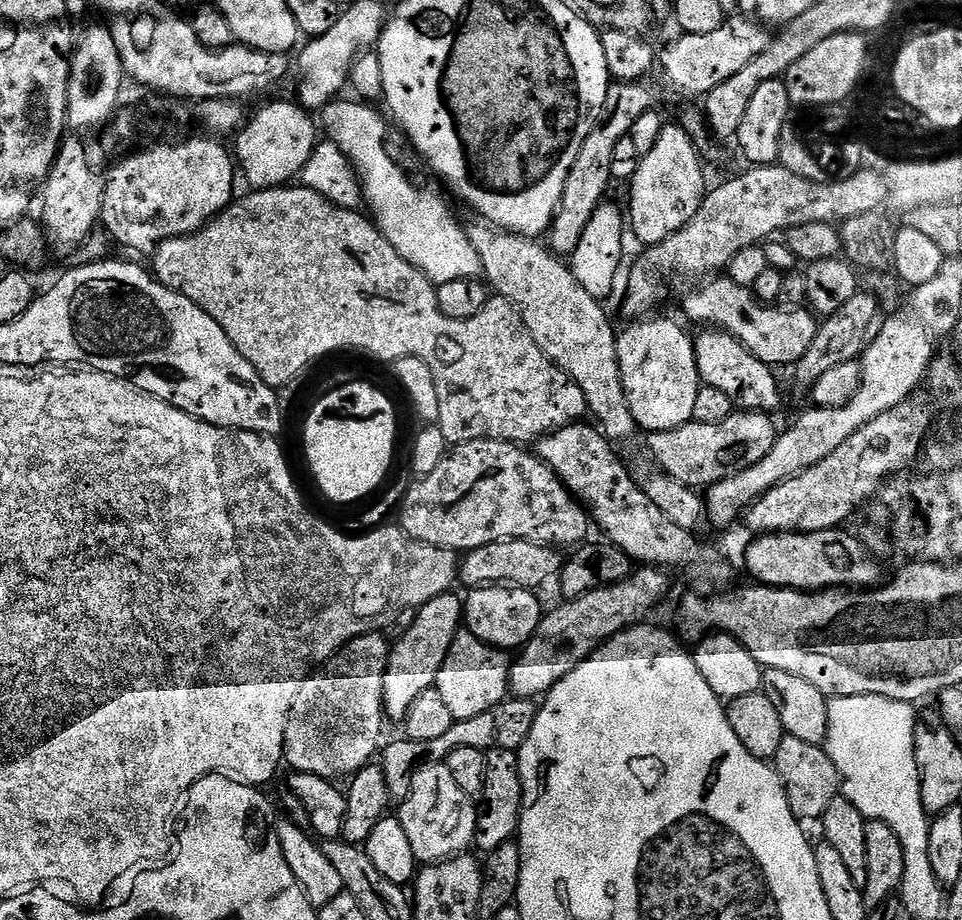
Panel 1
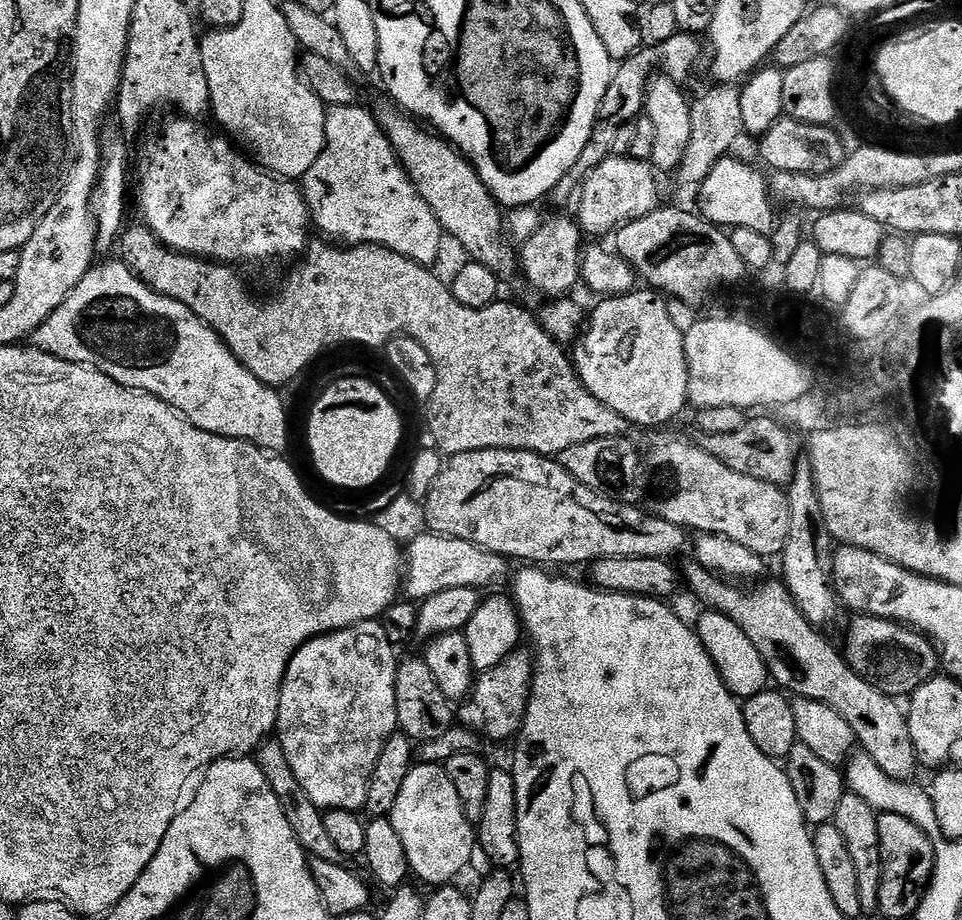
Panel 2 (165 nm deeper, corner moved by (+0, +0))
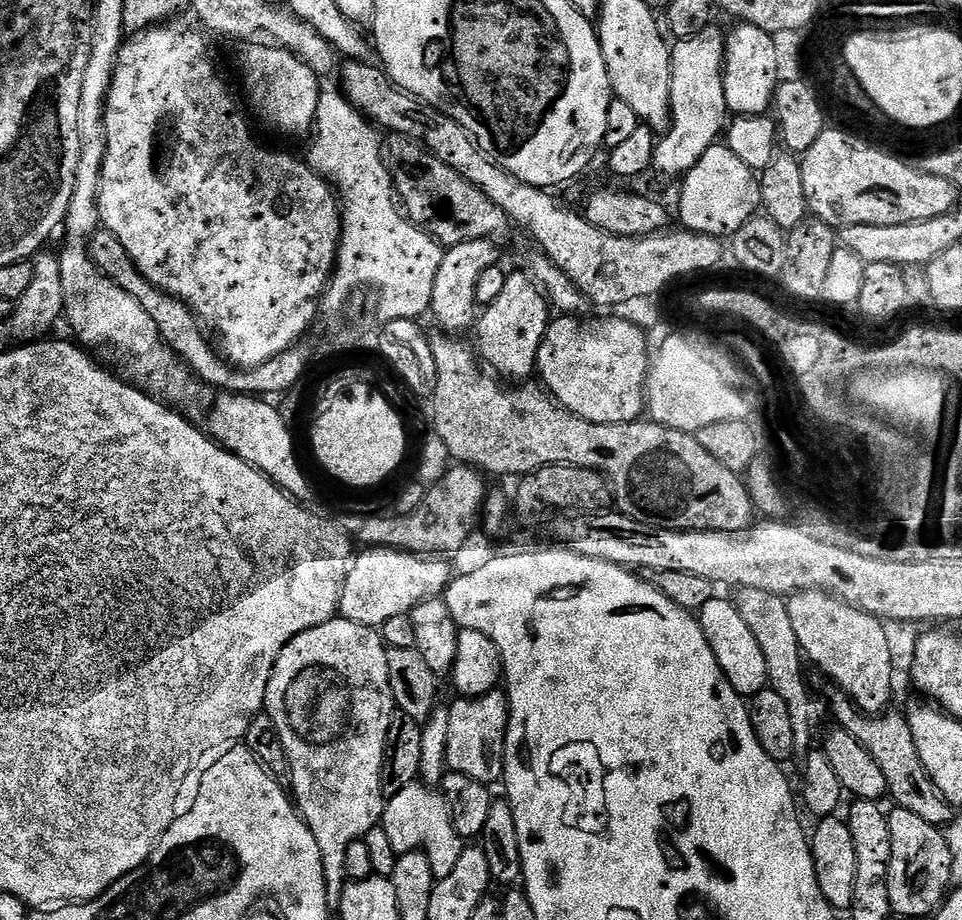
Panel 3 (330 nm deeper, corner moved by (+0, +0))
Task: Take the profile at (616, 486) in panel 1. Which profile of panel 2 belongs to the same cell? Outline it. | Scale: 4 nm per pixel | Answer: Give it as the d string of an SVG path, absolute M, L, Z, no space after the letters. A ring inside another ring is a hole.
M689 564L689 568L682 572L686 588L705 604L705 609L721 612L730 618L730 622L734 622L734 626L738 626L738 630L754 642L754 650L762 654L769 677L775 683L777 680L781 684L777 685L785 693L802 700L822 702L838 710L838 714L850 722L855 743L868 751L867 759L873 760L892 780L908 782L913 779L918 765L905 709L901 705L899 708L893 697L870 686L870 682L866 682L848 665L841 653L840 656L836 653L835 646L820 633L823 631L818 630L817 625L811 624L798 610L796 600L783 579L765 579L753 587L757 587L753 592L747 592L744 589L747 587L737 586L706 570L701 564Z

